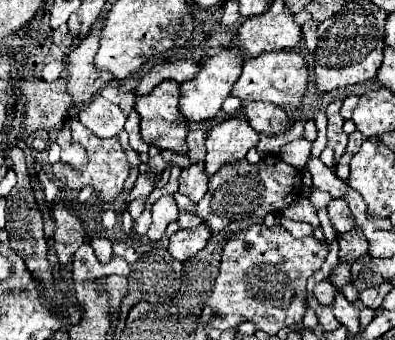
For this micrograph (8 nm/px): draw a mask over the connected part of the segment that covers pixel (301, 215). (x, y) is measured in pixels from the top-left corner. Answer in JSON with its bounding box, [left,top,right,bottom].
[282,199,320,229]

